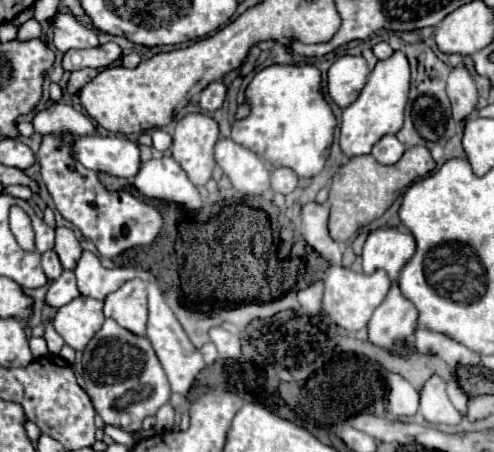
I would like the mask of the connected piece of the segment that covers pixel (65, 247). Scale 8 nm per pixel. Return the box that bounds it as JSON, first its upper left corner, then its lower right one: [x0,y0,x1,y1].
[54,228,82,270]

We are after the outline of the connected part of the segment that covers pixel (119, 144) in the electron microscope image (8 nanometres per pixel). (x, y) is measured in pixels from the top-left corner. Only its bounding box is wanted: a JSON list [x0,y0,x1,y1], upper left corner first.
[74,136,140,178]

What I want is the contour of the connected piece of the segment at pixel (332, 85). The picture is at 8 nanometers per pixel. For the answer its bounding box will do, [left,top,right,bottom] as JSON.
[328,56,366,108]

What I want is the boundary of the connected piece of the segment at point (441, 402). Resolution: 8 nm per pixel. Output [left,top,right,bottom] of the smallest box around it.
[420,376,462,426]

